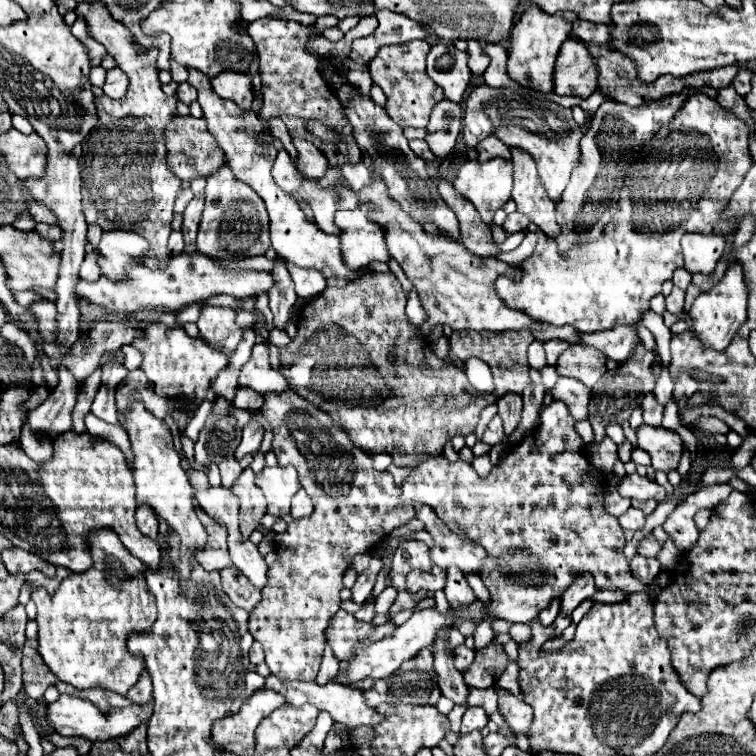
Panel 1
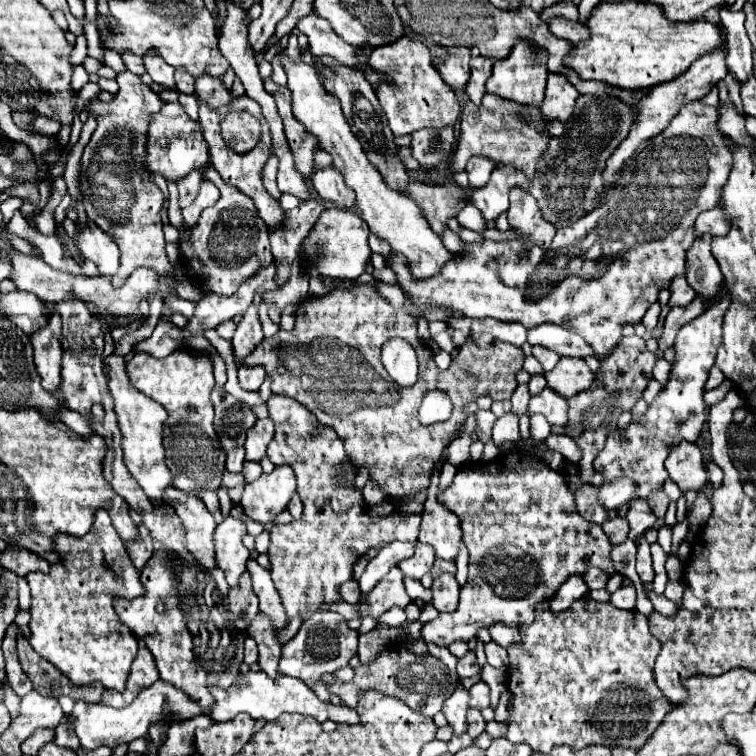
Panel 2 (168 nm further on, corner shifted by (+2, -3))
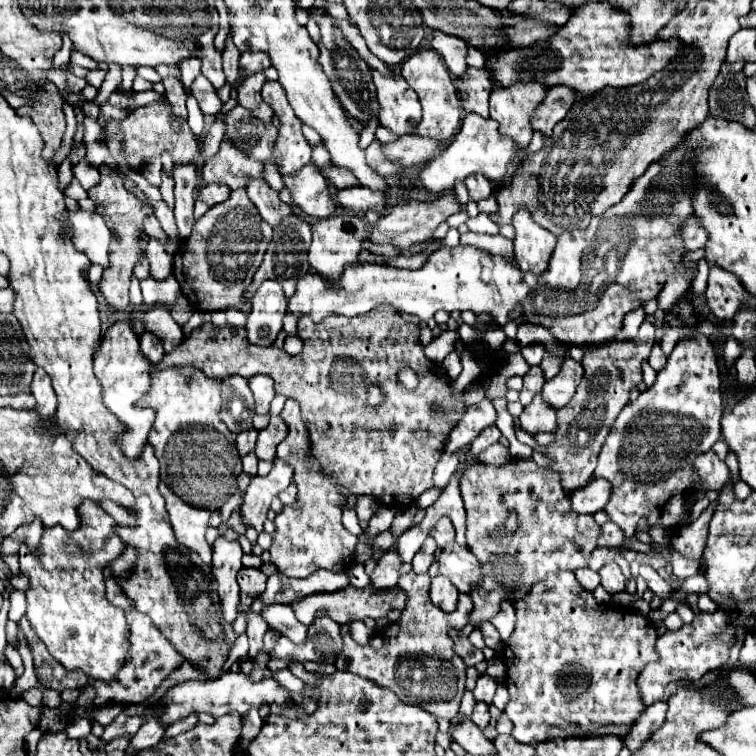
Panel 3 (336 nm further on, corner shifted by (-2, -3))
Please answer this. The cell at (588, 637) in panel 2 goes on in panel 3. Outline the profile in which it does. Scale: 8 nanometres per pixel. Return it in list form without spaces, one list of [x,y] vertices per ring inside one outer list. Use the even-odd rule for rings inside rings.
[[[571,571],[547,575],[541,583],[531,587],[525,599],[513,605],[517,611],[517,625],[515,633],[503,645],[503,655],[507,665],[505,683],[509,689],[505,713],[513,721],[511,735],[517,741],[529,745],[549,741],[549,729],[553,727],[579,737],[597,735],[601,727],[609,725],[631,727],[637,723],[639,715],[645,711],[637,677],[647,663],[659,659],[655,651],[657,631],[651,619],[629,607],[597,603],[593,593],[583,589]]]

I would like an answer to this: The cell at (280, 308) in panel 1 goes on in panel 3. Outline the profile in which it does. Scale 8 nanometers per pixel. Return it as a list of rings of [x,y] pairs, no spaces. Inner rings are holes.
[[[253,179],[247,183],[245,189],[247,189],[249,199],[259,209],[263,221],[267,221],[271,227],[277,227],[283,217],[293,215],[293,211],[295,211],[291,205],[283,203],[279,199],[279,193],[273,191],[267,183],[257,183],[257,179]]]

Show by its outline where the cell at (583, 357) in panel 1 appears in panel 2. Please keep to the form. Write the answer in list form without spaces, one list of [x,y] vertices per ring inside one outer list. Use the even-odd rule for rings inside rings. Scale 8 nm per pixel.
[[[561,357],[557,367],[545,373],[545,379],[551,391],[557,391],[557,395],[569,399],[579,391],[589,389],[591,383],[595,381],[595,373],[587,367],[583,359]]]

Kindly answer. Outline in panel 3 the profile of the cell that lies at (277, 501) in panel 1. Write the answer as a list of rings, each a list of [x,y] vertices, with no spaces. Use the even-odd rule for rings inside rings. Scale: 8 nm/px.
[[[275,459],[273,463],[273,469],[269,475],[265,477],[253,477],[251,479],[251,485],[247,489],[247,505],[249,509],[253,511],[251,515],[265,515],[263,511],[255,511],[255,509],[265,509],[265,499],[267,499],[267,505],[271,503],[273,497],[277,497],[281,491],[285,491],[293,481],[293,469],[281,461],[281,459]]]

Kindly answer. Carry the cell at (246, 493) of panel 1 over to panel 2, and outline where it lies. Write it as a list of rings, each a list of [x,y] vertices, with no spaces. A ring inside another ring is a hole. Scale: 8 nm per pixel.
[[[227,517],[215,529],[215,535],[213,535],[217,567],[225,573],[225,579],[231,587],[237,583],[237,577],[245,571],[245,563],[249,559],[249,551],[241,543],[245,533],[247,529],[243,521],[235,521],[233,517]]]

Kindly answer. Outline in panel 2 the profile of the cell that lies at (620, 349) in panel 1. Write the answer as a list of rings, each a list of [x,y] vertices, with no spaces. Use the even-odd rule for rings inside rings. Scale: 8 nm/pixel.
[[[551,323],[529,329],[527,343],[541,345],[549,351],[555,351],[557,355],[569,355],[569,357],[593,355],[593,349],[575,331],[569,331],[569,329],[551,325]]]

